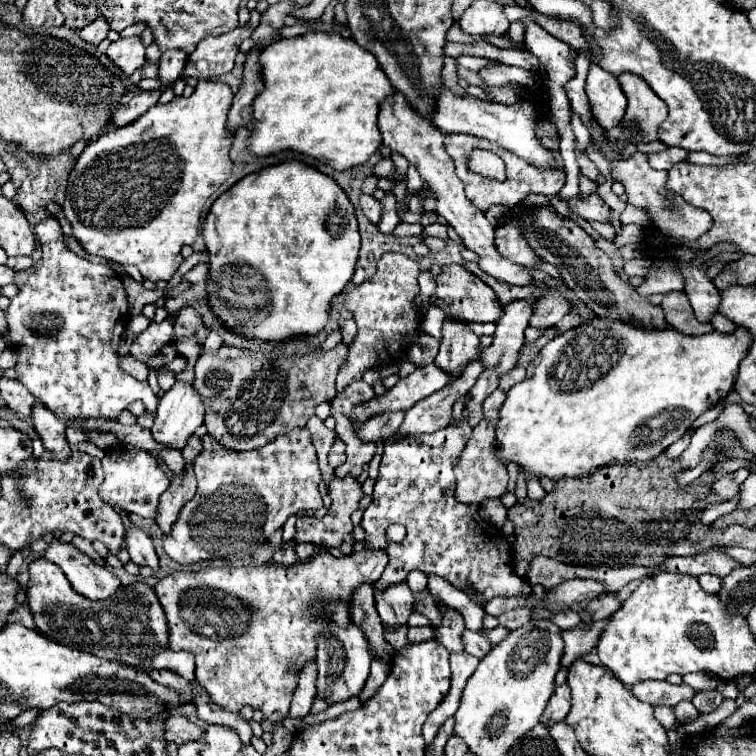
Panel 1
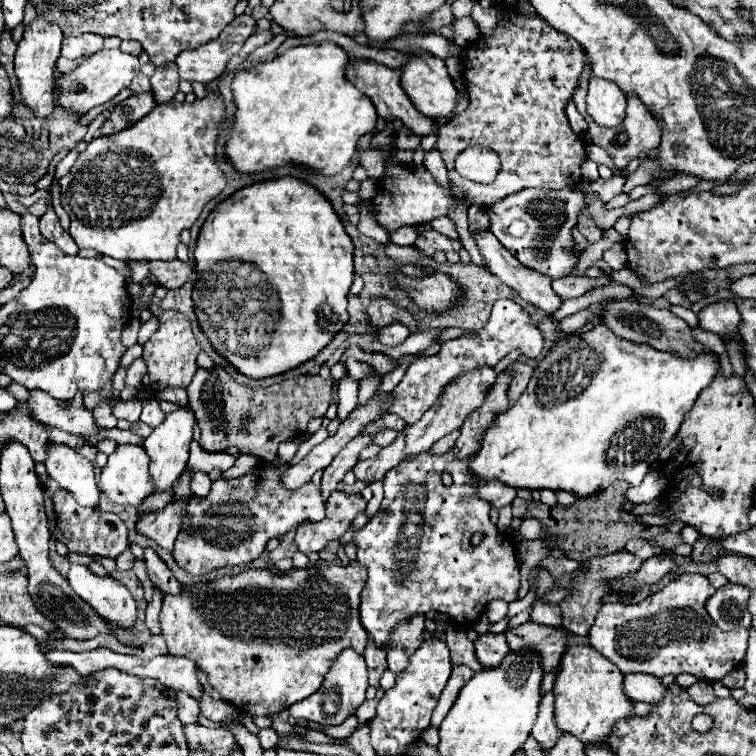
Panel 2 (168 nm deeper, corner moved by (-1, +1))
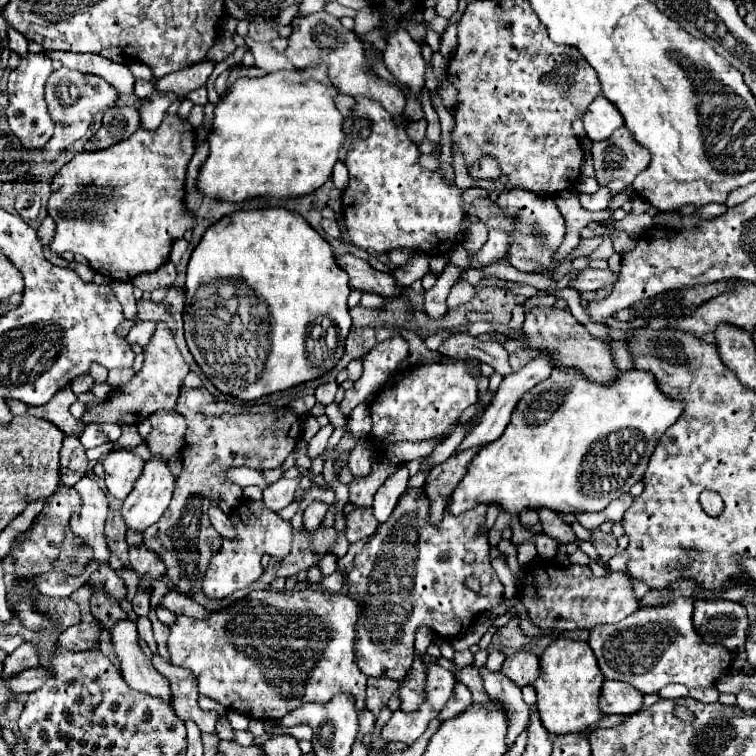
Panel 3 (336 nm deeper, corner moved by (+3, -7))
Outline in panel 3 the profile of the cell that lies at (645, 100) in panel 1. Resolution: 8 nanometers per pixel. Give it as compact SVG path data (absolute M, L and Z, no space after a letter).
M622 126L608 140L592 144L592 160L598 184L616 196L632 184L636 174L648 168L650 152L636 144L632 134Z

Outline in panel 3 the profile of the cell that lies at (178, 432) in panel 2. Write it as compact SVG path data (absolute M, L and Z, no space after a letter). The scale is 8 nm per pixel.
M150 458L142 476L136 480L136 488L122 504L122 518L126 528L142 532L158 522L172 500L174 482L176 480L168 470L168 464L158 458Z

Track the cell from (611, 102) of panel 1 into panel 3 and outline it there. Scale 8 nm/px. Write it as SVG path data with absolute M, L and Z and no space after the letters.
M602 94L596 96L596 100L590 104L588 112L584 114L584 128L592 142L604 140L612 136L620 126L624 126L624 120L618 112L618 108L606 100Z

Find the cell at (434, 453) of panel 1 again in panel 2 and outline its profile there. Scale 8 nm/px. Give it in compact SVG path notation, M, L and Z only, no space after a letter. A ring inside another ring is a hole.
M454 448L444 454L424 452L412 460L402 460L384 478L384 500L380 510L354 534L358 546L358 560L368 568L368 580L362 590L360 620L376 644L390 648L390 630L396 622L408 620L414 614L430 610L448 614L456 624L470 626L482 614L488 602L518 600L520 568L516 562L514 544L490 522L490 504L476 498L472 488L474 474L468 468L468 458L454 456ZM474 534L482 534L478 546L472 544Z

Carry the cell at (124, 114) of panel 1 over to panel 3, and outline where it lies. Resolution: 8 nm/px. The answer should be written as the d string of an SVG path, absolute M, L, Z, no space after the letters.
M112 106L104 112L100 130L94 136L90 136L88 144L84 144L84 150L96 152L96 150L110 148L112 144L118 144L120 140L126 140L128 136L132 136L138 128L140 128L140 116L134 106L128 106L128 108Z

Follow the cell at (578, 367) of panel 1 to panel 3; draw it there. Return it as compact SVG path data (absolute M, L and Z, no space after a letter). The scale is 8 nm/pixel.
M554 368L544 382L536 384L522 396L504 434L496 442L486 444L472 458L468 472L450 496L448 510L458 516L478 504L496 504L510 514L520 514L526 508L550 508L562 514L600 512L642 480L658 438L680 414L682 404L664 396L650 372L620 372L616 384L600 386L588 382L578 372L562 372Z

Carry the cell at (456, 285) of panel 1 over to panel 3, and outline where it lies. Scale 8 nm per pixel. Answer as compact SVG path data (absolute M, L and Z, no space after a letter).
M342 254L336 256L336 264L350 276L350 288L374 292L384 298L392 298L398 294L394 278L388 272L374 270L366 260L360 260L352 254Z

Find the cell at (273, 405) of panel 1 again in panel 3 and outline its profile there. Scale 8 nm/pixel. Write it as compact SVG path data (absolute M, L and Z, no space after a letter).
M182 388L176 412L186 420L186 444L182 448L182 472L176 478L172 504L160 522L144 530L142 544L156 552L166 564L166 576L172 588L194 596L202 592L204 572L208 560L220 550L222 536L208 520L208 508L212 502L226 502L238 506L242 500L242 488L226 480L226 470L236 466L248 466L258 472L274 470L282 466L302 432L302 418L288 408L270 408L262 414L228 414L230 404L218 402L206 388Z

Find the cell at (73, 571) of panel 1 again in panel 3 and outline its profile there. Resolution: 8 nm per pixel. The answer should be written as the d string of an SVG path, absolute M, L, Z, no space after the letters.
M120 620L112 630L112 644L120 660L120 670L126 684L148 696L156 696L160 700L170 702L170 684L168 680L156 672L152 662L142 654L138 646L136 624L130 620Z

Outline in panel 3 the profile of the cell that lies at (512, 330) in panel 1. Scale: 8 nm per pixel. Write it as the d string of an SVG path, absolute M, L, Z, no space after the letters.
M470 448L456 456L450 456L444 464L432 468L430 474L426 476L424 492L430 500L430 524L438 524L444 518L448 498L452 496L452 490L458 486L458 482L466 474L466 466L478 450L480 448Z

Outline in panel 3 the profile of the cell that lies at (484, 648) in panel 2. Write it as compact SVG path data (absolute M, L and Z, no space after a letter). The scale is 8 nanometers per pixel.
M486 668L480 670L484 676L484 686L492 702L500 704L508 716L508 750L514 746L516 736L526 730L528 720L530 720L530 706L522 700L520 688L512 684L506 676L500 672L492 674Z

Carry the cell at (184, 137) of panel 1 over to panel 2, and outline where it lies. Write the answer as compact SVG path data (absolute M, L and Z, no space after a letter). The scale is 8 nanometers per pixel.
M208 90L204 98L196 98L192 104L156 104L144 120L138 120L124 132L94 138L78 156L70 172L60 178L62 206L72 220L68 232L78 248L92 248L104 256L124 262L176 260L180 232L190 228L198 220L204 204L218 196L226 186L226 176L216 162L216 140L222 130L224 116L226 104L222 94Z

